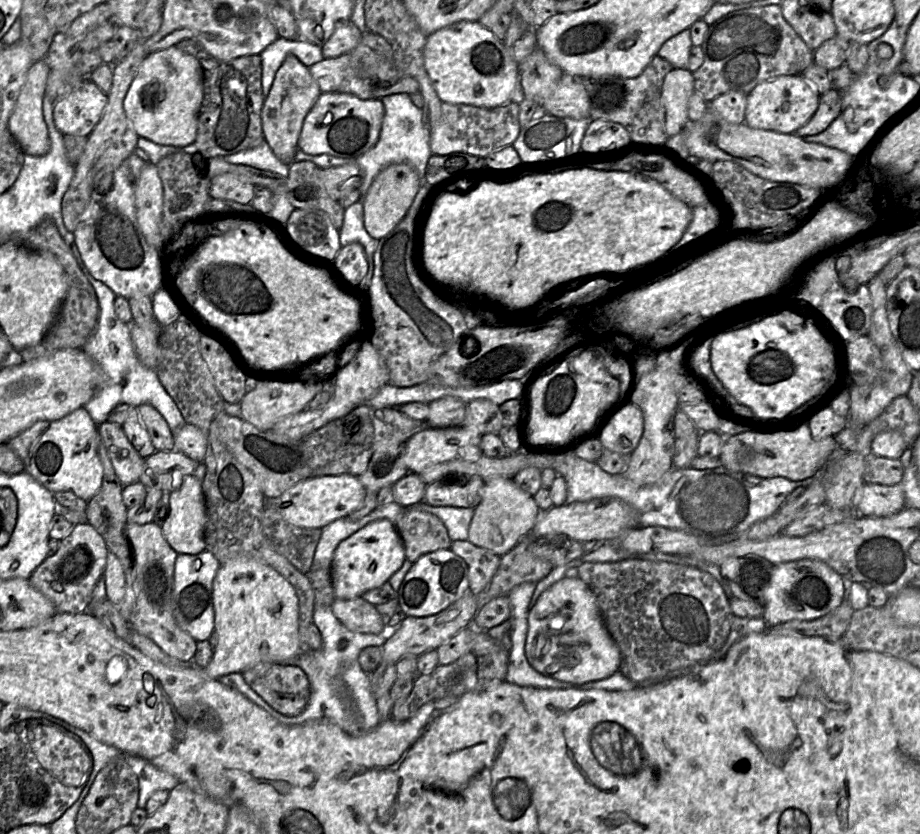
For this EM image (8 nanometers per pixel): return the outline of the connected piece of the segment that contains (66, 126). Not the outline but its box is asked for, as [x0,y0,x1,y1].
[54,78,107,136]

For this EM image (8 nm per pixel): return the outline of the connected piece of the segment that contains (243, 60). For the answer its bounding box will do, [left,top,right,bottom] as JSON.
[175,39,265,157]

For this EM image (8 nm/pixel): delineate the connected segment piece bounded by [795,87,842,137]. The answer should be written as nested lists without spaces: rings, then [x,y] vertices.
[[[833,87],[820,95],[817,110],[795,134],[799,137],[811,136],[824,131],[839,115],[842,106],[842,94]]]

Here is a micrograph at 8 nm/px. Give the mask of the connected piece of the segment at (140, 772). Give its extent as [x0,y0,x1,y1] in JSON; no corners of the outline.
[125,755,179,809]

